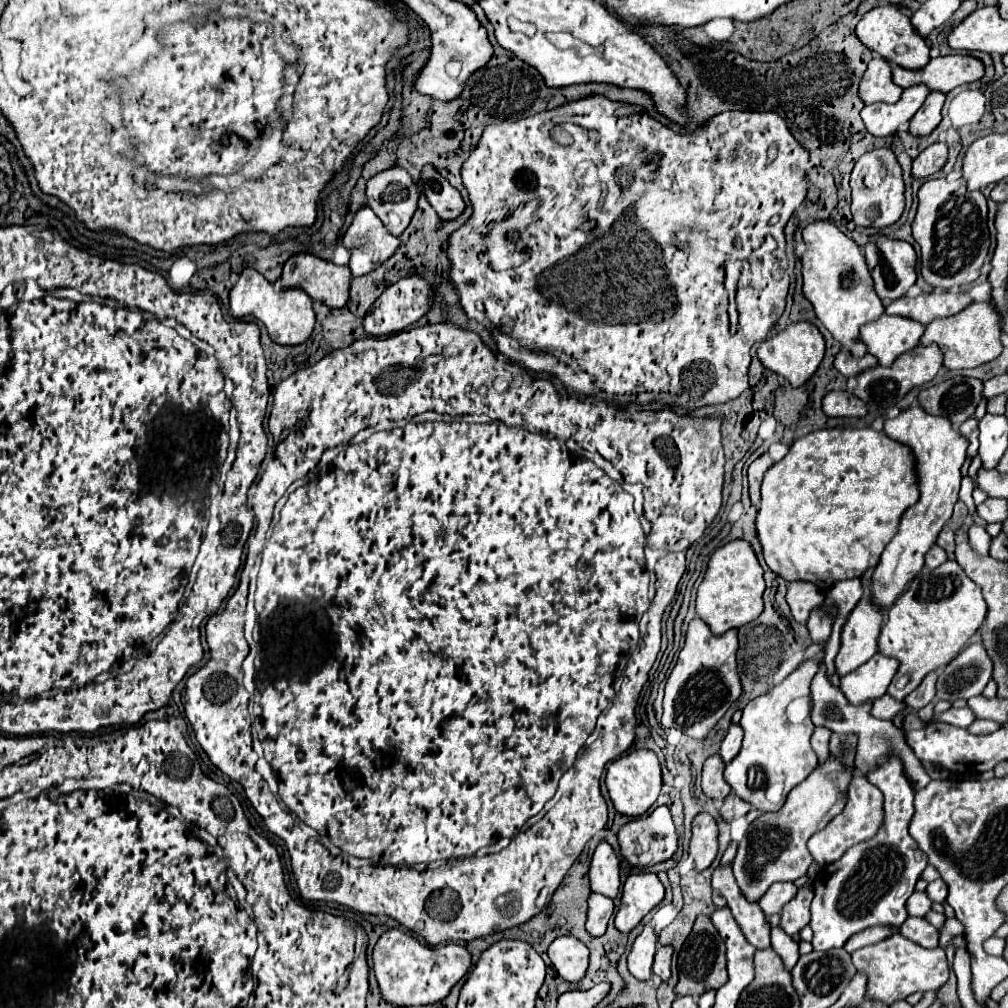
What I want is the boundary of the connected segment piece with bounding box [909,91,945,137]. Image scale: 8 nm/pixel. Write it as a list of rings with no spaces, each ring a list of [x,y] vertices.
[[[935,91],[929,93],[923,107],[915,113],[915,117],[909,123],[909,133],[915,137],[925,137],[929,135],[941,121],[941,107],[945,103],[945,95]]]

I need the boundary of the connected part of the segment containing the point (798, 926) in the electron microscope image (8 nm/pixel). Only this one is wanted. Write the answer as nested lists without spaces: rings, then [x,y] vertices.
[[[801,887],[797,897],[791,899],[783,911],[781,911],[781,923],[779,927],[787,933],[787,935],[797,935],[807,923],[809,923],[809,905],[813,899],[813,891],[811,887]]]

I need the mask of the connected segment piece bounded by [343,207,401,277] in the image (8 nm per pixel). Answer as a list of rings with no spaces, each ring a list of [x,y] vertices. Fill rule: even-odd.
[[[369,207],[359,209],[343,237],[343,245],[351,251],[349,269],[353,277],[367,275],[385,263],[395,255],[399,243],[399,237],[393,237]]]

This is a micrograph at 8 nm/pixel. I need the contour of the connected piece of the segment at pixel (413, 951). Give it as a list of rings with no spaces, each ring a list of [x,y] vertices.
[[[399,929],[383,933],[373,949],[373,971],[379,981],[381,995],[387,1003],[393,1003],[397,1007],[431,1005],[443,1001],[453,989],[453,985],[469,971],[469,967],[471,967],[471,955],[467,953],[465,947],[455,943],[427,947]]]

